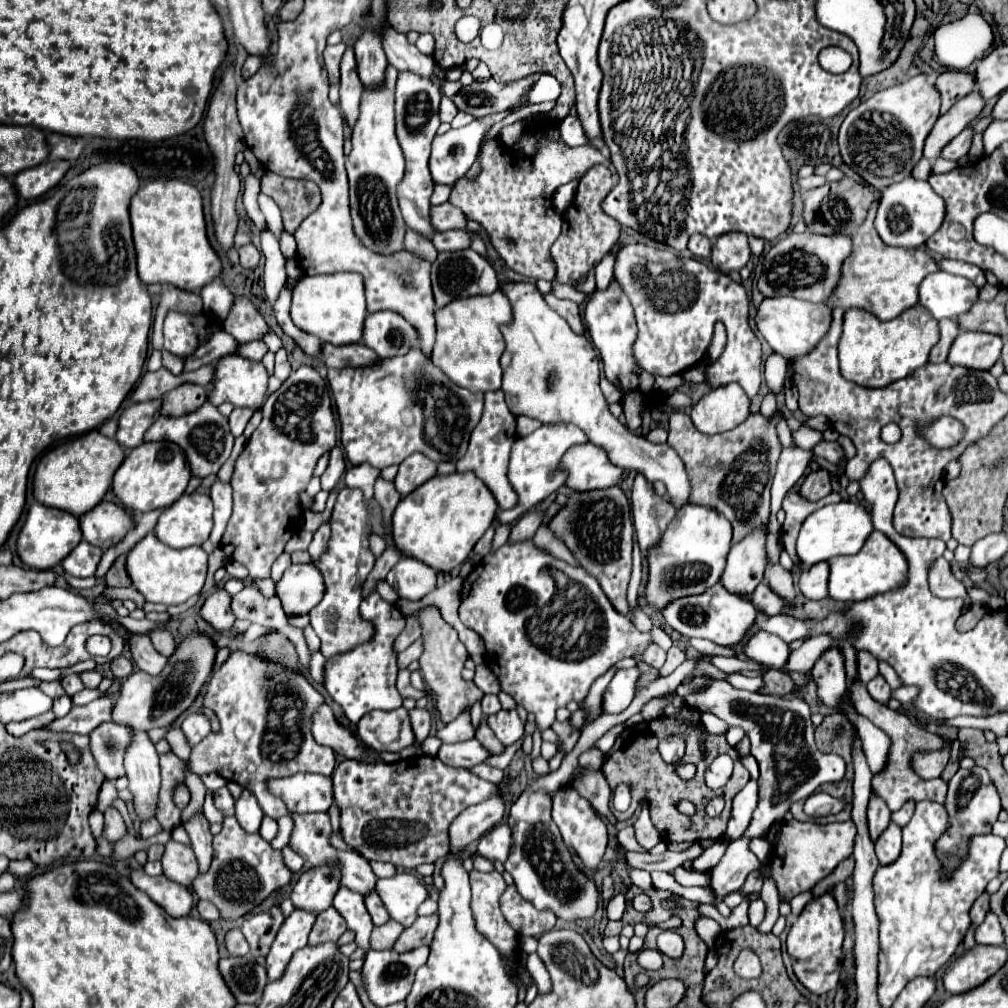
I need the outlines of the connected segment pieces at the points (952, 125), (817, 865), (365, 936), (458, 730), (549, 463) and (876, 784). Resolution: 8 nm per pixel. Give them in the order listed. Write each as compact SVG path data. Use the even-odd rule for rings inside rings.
M972 92L968 96L964 96L960 102L956 102L956 106L952 106L944 116L940 116L932 128L932 132L926 138L926 146L924 146L924 156L934 162L940 156L940 150L952 140L956 138L956 134L960 134L970 122L974 122L980 114L984 106L984 100L978 92Z
M782 822L780 840L772 846L770 868L772 878L776 882L780 900L790 902L796 894L814 888L820 880L824 880L842 860L852 854L856 826L848 822L832 822L832 824L816 824L816 822Z
M340 888L334 896L334 908L346 918L348 928L356 932L356 942L362 950L370 950L370 932L374 928L372 918L364 906L364 896L352 890Z
M462 710L456 720L448 722L442 730L436 734L442 742L460 742L460 740L470 740L474 736L474 726L470 722L470 710Z
M544 424L536 432L528 436L516 438L512 452L510 452L510 464L508 464L508 480L512 488L518 494L518 506L506 512L498 512L498 518L502 524L506 522L516 522L524 512L534 508L538 502L548 498L552 492L556 492L560 486L564 486L562 474L556 474L556 480L550 480L548 476L556 470L556 464L564 456L564 452L570 446L588 442L587 436L573 424Z
M856 682L852 688L852 700L854 700L854 706L858 710L858 714L866 716L870 722L874 722L878 728L882 728L884 732L888 732L888 736L892 738L892 748L890 748L890 756L888 756L888 766L882 774L876 774L872 778L872 788L880 792L880 796L886 800L888 808L892 812L900 810L904 806L904 802L908 800L914 800L914 802L920 802L920 800L934 800L938 804L944 804L944 798L946 798L946 782L942 780L922 780L920 776L916 776L916 772L912 770L912 756L916 752L932 752L932 750L940 750L946 746L946 742L938 736L938 734L932 734L916 724L910 722L910 718L906 714L900 714L896 710L890 710L888 706L882 706L878 702L872 700L872 696L868 694L866 686L862 682Z

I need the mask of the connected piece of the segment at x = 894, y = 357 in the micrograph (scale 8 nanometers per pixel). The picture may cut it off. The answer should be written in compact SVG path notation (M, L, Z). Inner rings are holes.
M920 304L912 306L910 310L906 310L904 314L900 314L898 318L894 318L890 322L880 322L870 312L852 308L852 310L846 310L846 314L844 314L844 332L842 332L842 338L838 344L840 374L846 380L852 380L864 388L884 388L884 386L892 384L894 380L902 380L904 376L912 374L916 368L924 366L928 362L930 348L936 342L938 342L938 320L932 318L932 314L928 314L928 310L924 310L924 306L920 306Z

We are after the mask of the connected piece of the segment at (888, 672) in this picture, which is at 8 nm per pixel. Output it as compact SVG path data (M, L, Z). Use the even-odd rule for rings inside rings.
M880 662L880 674L884 676L884 680L890 684L890 688L892 690L896 690L896 688L900 688L902 684L900 684L900 680L898 680L898 674L886 664L886 662Z

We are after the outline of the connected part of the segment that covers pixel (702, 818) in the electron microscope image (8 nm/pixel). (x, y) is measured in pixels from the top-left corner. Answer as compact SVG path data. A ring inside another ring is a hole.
M650 720L650 722L642 722L642 724L638 724L638 726L626 728L626 730L618 736L614 748L606 754L602 772L604 772L604 776L606 776L606 780L608 780L608 784L610 784L610 788L616 788L616 784L628 784L628 786L630 786L630 792L632 792L632 800L646 800L646 802L648 802L648 810L650 810L652 824L656 824L656 828L658 828L662 840L674 840L674 842L690 842L690 840L692 840L692 842L696 842L696 840L702 840L702 838L722 838L724 832L726 832L726 826L728 826L728 820L730 820L732 798L746 786L746 782L750 780L750 774L748 774L748 770L742 766L738 752L726 742L724 736L706 734L706 758L704 758L702 750L698 748L698 740L696 740L694 730L688 730L688 732L686 732L686 742L688 742L688 744L686 744L684 762L696 764L696 766L698 766L698 772L696 772L696 778L692 778L692 780L688 780L688 782L682 780L682 778L678 778L678 774L674 772L674 764L666 764L666 762L662 760L662 756L660 756L660 752L658 752L658 742L660 742L660 738L664 738L664 736L668 736L668 734L672 734L672 732L686 732L686 726L682 726L680 722L674 722L674 720L672 720L672 724L670 724L670 720L658 720L658 722L656 722L656 720ZM718 754L728 754L728 756L732 756L732 760L734 760L734 772L732 772L732 776L730 776L730 780L728 780L728 784L726 784L724 788L712 790L712 788L708 788L706 782L704 782L704 772L706 772L706 768L710 766L710 762L712 762ZM716 796L724 798L726 808L724 808L724 812L722 812L718 818L708 818L706 812L704 812L704 808L706 808L706 804L708 804L712 798L716 798ZM680 798L686 798L686 800L694 802L694 806L696 806L694 818L688 818L688 816L684 816L684 814L680 814L680 812L676 810L674 802L680 800Z

